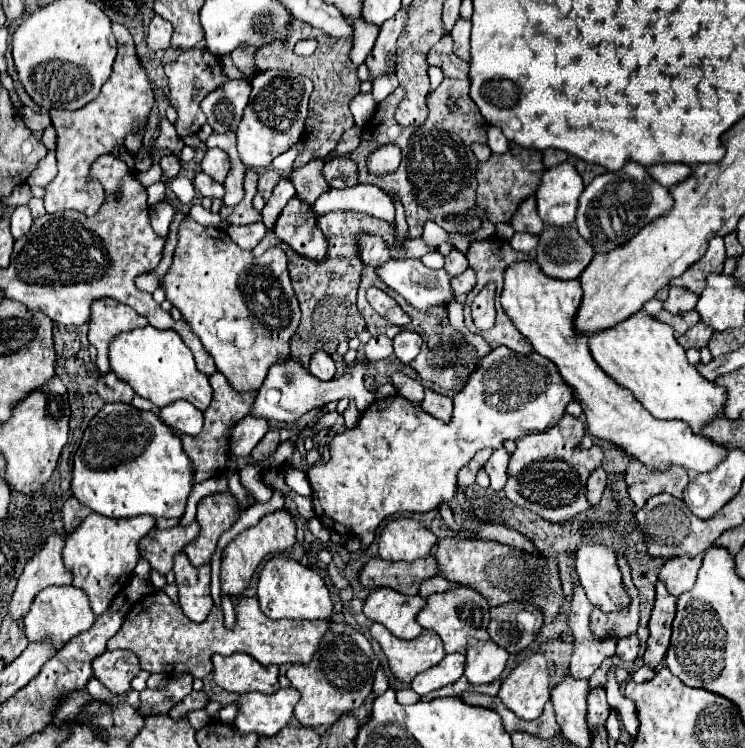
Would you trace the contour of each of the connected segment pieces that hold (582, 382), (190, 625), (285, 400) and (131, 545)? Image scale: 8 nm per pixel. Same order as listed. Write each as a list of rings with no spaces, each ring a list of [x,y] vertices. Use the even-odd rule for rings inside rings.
[[[523,260],[511,264],[505,270],[501,306],[519,332],[531,342],[533,350],[557,364],[563,380],[575,390],[575,398],[583,402],[587,430],[591,436],[617,444],[631,458],[641,460],[651,470],[683,466],[701,474],[715,468],[727,452],[723,446],[711,442],[705,436],[693,434],[685,422],[659,420],[651,416],[651,412],[647,412],[629,390],[615,384],[595,364],[587,338],[573,332],[573,318],[581,304],[581,296],[583,290],[579,280],[555,280],[553,276],[543,276],[543,270],[539,264],[535,264],[535,260]]]
[[[155,590],[145,596],[141,602],[133,604],[127,612],[119,632],[107,642],[107,650],[123,648],[139,656],[141,668],[147,672],[167,672],[169,676],[189,672],[195,678],[205,678],[211,670],[211,656],[223,654],[231,656],[235,652],[247,652],[263,666],[271,664],[309,664],[319,648],[319,640],[327,634],[331,620],[327,622],[309,622],[309,620],[271,620],[267,618],[257,598],[241,598],[235,606],[237,624],[233,630],[227,630],[223,624],[223,612],[213,608],[213,612],[201,624],[189,620],[179,604],[173,604],[171,598]]]
[[[287,360],[285,364],[275,364],[269,370],[261,390],[257,392],[255,404],[251,406],[249,414],[265,418],[265,420],[295,422],[305,412],[309,412],[313,408],[323,408],[325,404],[329,404],[333,400],[341,400],[341,398],[355,398],[359,412],[363,412],[375,400],[375,396],[363,386],[363,378],[365,378],[365,364],[355,364],[343,376],[333,378],[331,382],[321,382],[315,376],[311,376],[305,368],[301,368],[297,362]]]
[[[91,512],[73,534],[67,534],[63,560],[67,568],[73,568],[73,586],[81,588],[91,602],[91,610],[95,616],[107,612],[109,602],[123,592],[127,582],[133,576],[133,568],[139,560],[137,544],[143,536],[147,536],[155,526],[153,516],[137,516],[137,518],[107,518],[97,512]]]

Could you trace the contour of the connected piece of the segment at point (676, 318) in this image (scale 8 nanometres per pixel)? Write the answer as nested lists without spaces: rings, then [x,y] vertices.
[[[661,310],[657,316],[655,316],[659,322],[665,322],[669,326],[673,326],[675,330],[675,336],[683,336],[691,326],[695,326],[699,322],[699,314],[695,310],[691,312],[685,312],[685,314],[671,314],[667,310]]]

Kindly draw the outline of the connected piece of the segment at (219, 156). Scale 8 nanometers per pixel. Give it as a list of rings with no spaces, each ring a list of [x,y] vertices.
[[[211,148],[205,152],[203,160],[201,160],[201,170],[205,174],[209,174],[215,182],[223,182],[227,172],[229,172],[229,158],[223,150],[219,148]]]

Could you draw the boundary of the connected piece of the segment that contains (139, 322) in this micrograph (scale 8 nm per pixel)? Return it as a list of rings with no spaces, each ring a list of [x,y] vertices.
[[[113,298],[95,300],[91,306],[91,322],[89,322],[89,342],[97,348],[97,368],[101,376],[111,372],[109,366],[109,344],[121,332],[129,332],[135,328],[145,328],[149,322],[139,316],[131,306],[121,304]]]

